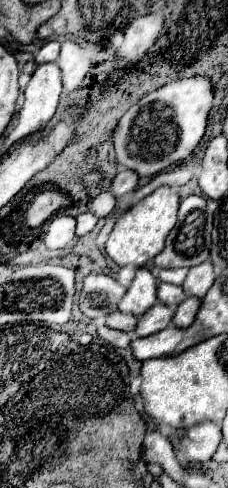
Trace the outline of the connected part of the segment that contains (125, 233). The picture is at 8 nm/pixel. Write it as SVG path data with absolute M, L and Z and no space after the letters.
M168 185L158 187L154 193L144 197L140 203L136 203L130 211L126 211L116 221L112 233L106 241L108 257L120 267L124 267L124 265L144 267L148 261L152 261L164 249L164 241L176 223L178 205L180 205L180 195L176 189L172 189Z

